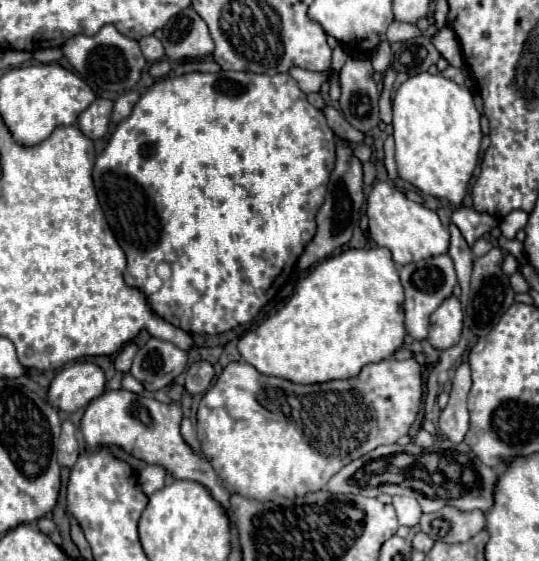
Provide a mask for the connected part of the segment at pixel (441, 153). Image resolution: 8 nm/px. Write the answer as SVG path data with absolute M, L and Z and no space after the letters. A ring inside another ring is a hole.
M411 75L399 85L393 97L393 137L399 177L423 191L423 195L459 205L477 167L477 153L483 139L479 117L467 87L443 75Z

